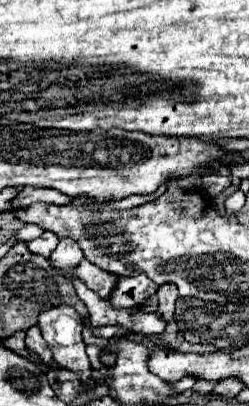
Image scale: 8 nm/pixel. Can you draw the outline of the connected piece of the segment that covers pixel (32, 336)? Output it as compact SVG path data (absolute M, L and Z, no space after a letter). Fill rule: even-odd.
M32 326L32 328L26 332L26 348L28 348L30 352L34 352L44 366L50 366L50 362L52 362L52 352L50 352L48 344L44 342L38 326Z

